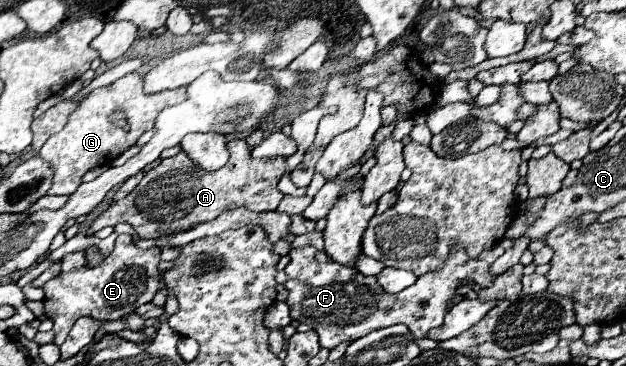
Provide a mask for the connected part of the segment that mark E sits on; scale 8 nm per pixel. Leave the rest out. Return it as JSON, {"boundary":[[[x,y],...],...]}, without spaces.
{"boundary":[[[118,235],[116,247],[108,259],[96,267],[88,267],[84,261],[84,251],[68,253],[62,257],[62,273],[50,279],[44,285],[44,309],[46,317],[54,321],[54,345],[62,345],[68,331],[72,329],[78,317],[94,317],[100,321],[120,319],[128,313],[134,313],[136,307],[150,303],[152,297],[160,291],[162,273],[156,269],[160,261],[160,249],[150,247],[146,251],[138,249],[132,243],[130,235]]]}

